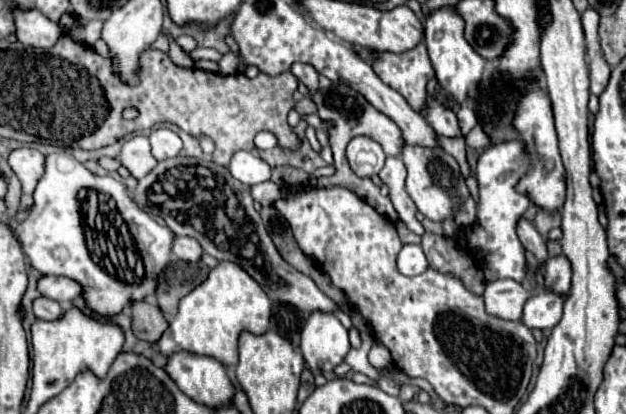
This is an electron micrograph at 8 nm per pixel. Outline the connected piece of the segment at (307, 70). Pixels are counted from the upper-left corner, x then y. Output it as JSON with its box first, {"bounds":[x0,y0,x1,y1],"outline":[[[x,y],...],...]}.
{"bounds":[290,62,318,92],"outline":[[[298,62],[298,64],[292,64],[290,70],[292,70],[292,74],[294,74],[300,82],[304,82],[304,84],[308,86],[310,92],[316,92],[316,90],[318,90],[318,72],[316,72],[314,68],[310,68],[310,64]]]}

